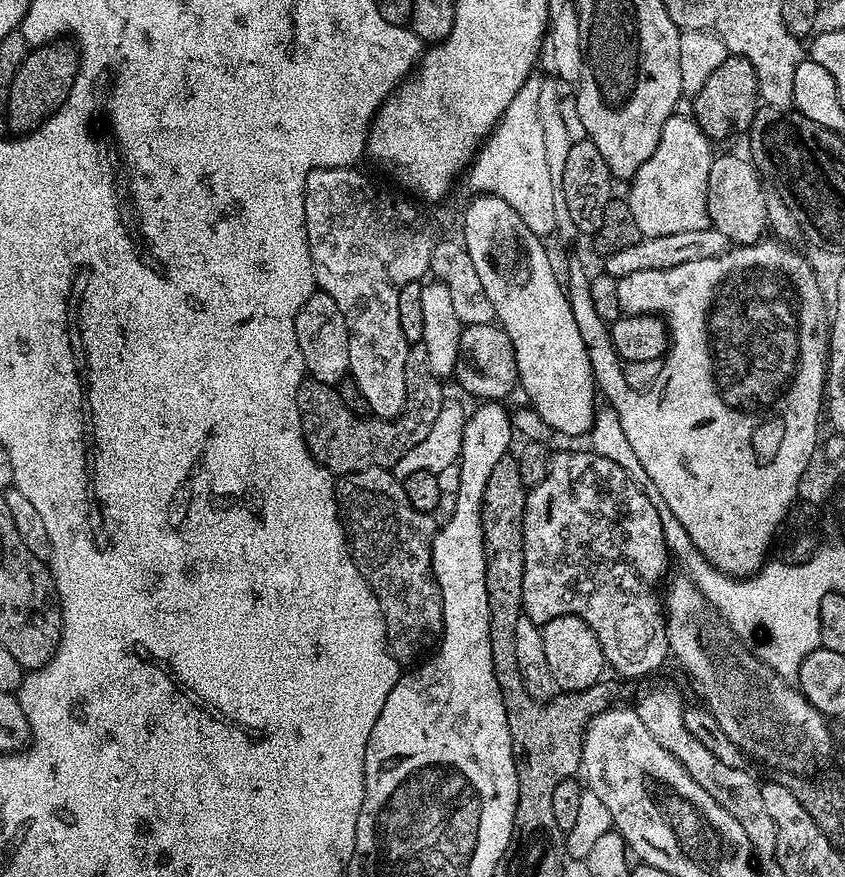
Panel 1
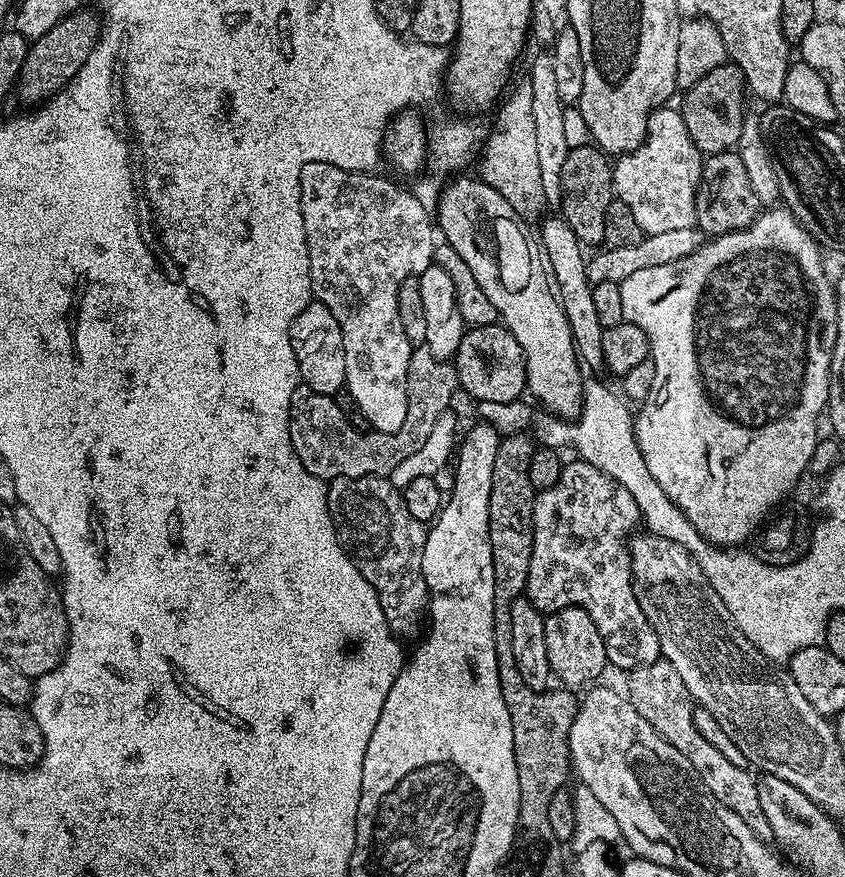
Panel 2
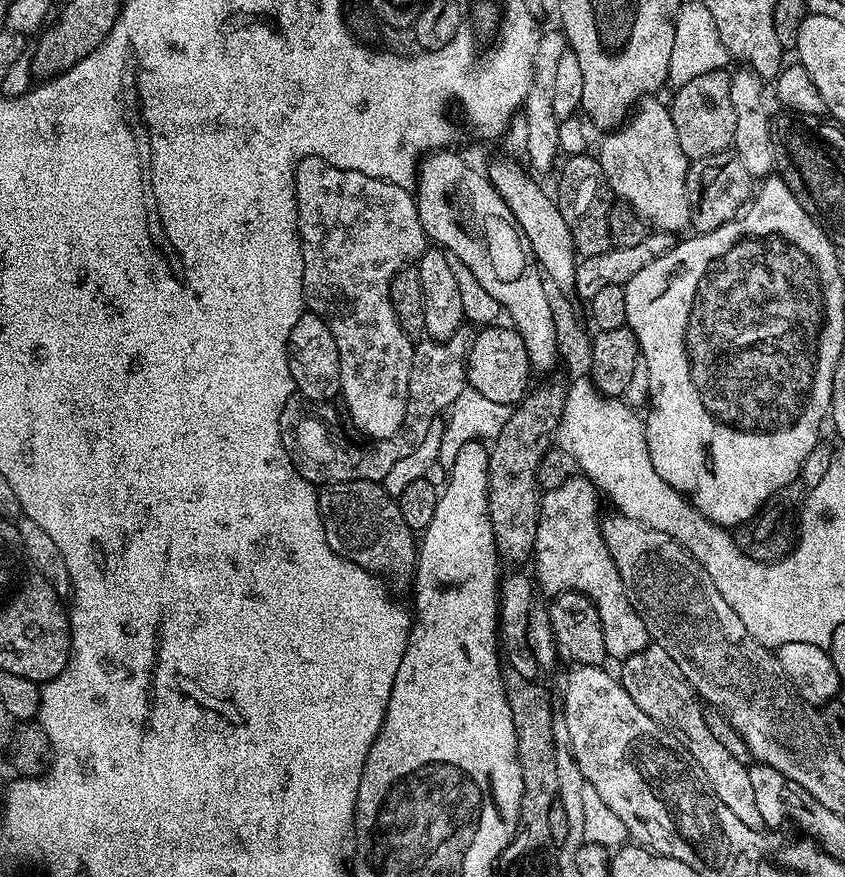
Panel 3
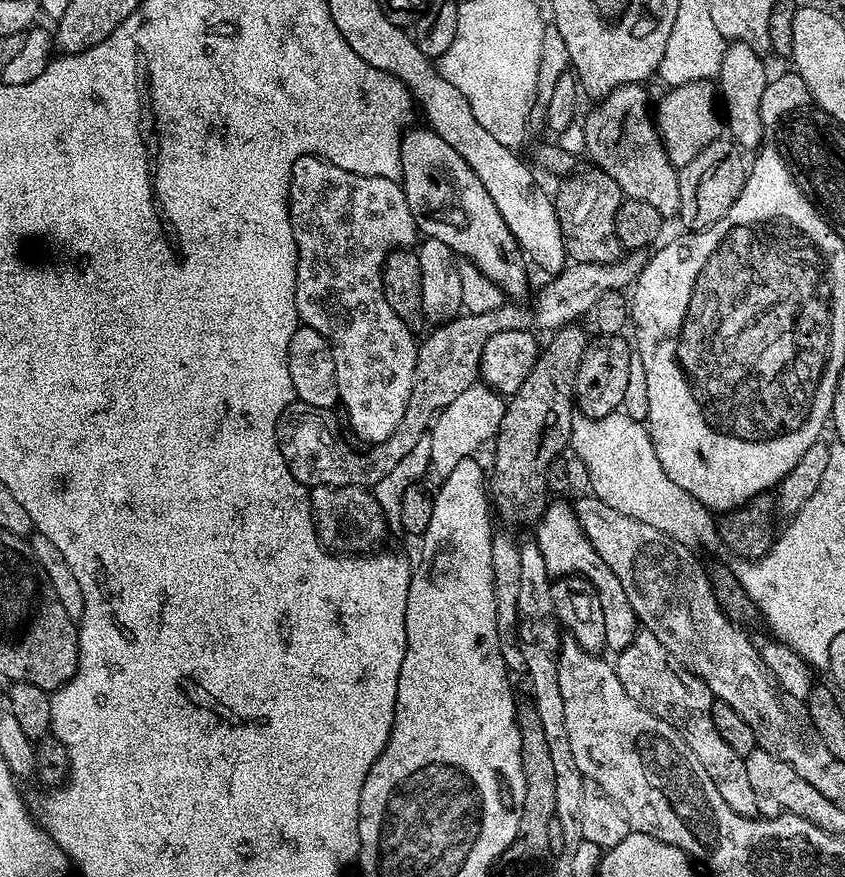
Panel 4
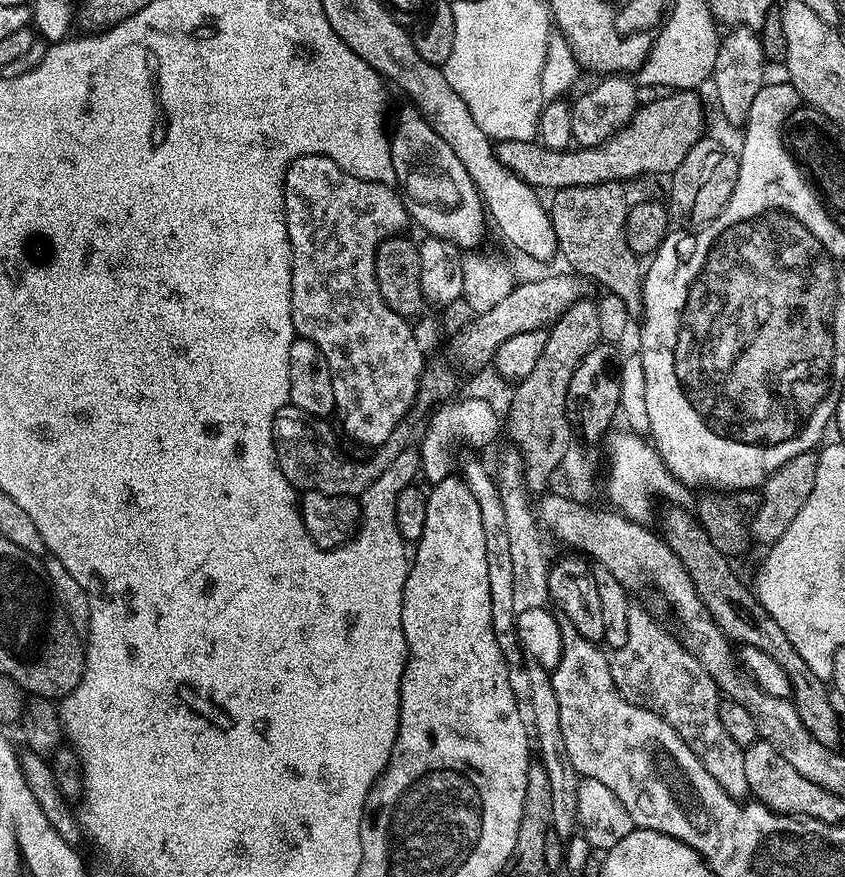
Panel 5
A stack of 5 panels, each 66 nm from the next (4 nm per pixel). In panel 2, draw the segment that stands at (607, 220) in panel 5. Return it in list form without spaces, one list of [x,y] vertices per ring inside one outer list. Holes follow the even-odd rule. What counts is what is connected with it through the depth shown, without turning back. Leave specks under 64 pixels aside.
[[[591,143],[577,148],[569,148],[566,163],[560,175],[559,211],[565,222],[574,230],[581,245],[603,245],[606,234],[606,206],[614,199],[612,186],[612,164],[609,157]]]

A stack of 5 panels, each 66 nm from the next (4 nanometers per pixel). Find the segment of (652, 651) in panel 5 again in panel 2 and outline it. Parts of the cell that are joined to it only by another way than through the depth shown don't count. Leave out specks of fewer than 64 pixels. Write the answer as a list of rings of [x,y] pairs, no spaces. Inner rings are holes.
[[[661,658],[653,664],[631,669],[627,676],[626,695],[634,710],[638,710],[638,714],[642,714],[642,718],[646,718],[646,722],[650,722],[650,726],[654,726],[654,730],[658,730],[658,734],[670,742],[670,746],[686,754],[690,766],[694,766],[698,778],[702,778],[706,790],[710,790],[718,802],[734,810],[734,814],[738,814],[738,818],[742,818],[742,822],[754,830],[759,840],[771,841],[770,822],[766,822],[766,814],[762,814],[762,805],[758,802],[757,777],[748,768],[734,766],[734,762],[729,762],[720,751],[710,746],[710,742],[706,742],[706,738],[702,738],[698,726],[694,726],[692,695],[690,690],[686,690],[686,682],[682,682],[678,670],[674,670],[668,660]]]

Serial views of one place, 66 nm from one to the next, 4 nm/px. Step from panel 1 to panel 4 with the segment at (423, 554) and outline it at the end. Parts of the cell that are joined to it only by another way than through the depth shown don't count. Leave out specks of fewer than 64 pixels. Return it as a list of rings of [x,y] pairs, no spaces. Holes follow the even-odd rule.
[[[323,484],[320,488],[311,489],[310,499],[316,538],[333,554],[343,553],[344,544],[356,551],[353,553],[371,553],[368,551],[372,548],[372,540],[380,540],[388,532],[389,521],[382,515],[376,497],[369,489],[358,486],[331,488]]]

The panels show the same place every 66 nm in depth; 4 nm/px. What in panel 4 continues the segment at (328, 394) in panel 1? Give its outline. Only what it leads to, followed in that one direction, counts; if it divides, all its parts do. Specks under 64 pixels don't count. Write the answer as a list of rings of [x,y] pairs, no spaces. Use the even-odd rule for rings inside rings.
[[[506,302],[502,306],[498,306],[498,310],[490,310],[490,314],[461,314],[454,317],[453,320],[433,327],[432,333],[425,340],[421,339],[416,349],[416,365],[410,386],[410,402],[406,406],[406,414],[402,414],[402,422],[398,422],[394,434],[390,434],[390,438],[386,438],[386,442],[378,442],[365,447],[363,449],[365,452],[355,452],[344,441],[344,436],[340,433],[340,424],[336,421],[337,413],[333,409],[315,408],[299,402],[289,404],[286,410],[282,410],[280,421],[276,423],[276,445],[280,447],[282,458],[286,458],[286,462],[290,466],[290,474],[294,474],[294,478],[298,478],[298,482],[302,482],[309,489],[320,488],[323,484],[331,488],[358,486],[371,489],[378,482],[382,482],[382,478],[386,478],[386,474],[390,474],[390,470],[394,470],[394,466],[401,464],[412,453],[414,446],[418,446],[418,442],[425,439],[430,425],[440,412],[448,407],[462,390],[477,383],[480,375],[482,346],[486,346],[486,342],[490,342],[490,338],[494,338],[494,334],[502,334],[511,328],[527,329],[529,327],[527,310],[519,308],[516,304],[519,303]]]

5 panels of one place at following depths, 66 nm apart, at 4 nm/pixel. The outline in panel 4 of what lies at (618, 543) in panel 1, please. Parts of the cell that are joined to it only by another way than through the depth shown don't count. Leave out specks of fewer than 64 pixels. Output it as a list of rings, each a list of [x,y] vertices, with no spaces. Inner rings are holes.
[[[568,502],[549,503],[544,517],[535,525],[534,541],[542,552],[546,570],[551,574],[579,574],[585,576],[594,586],[598,598],[602,602],[602,614],[606,617],[606,642],[613,653],[619,654],[623,648],[630,646],[638,631],[638,621],[630,606],[630,598],[626,598],[626,590],[622,590],[622,582],[618,582],[618,574],[598,558],[598,550],[586,538],[582,526],[576,517],[576,509]]]

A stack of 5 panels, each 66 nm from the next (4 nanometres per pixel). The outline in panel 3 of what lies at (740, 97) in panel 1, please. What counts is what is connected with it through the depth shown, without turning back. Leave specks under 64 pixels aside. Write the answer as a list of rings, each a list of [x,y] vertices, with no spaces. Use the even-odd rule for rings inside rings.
[[[721,70],[701,74],[686,82],[686,86],[676,88],[676,97],[670,100],[674,130],[678,130],[678,146],[689,161],[700,160],[703,156],[727,152],[733,147],[735,116],[730,100],[731,75]]]

